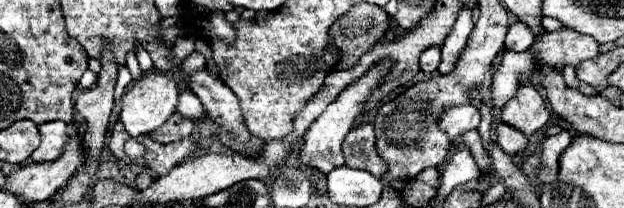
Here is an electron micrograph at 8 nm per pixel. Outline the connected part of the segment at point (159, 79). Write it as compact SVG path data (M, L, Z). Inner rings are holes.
M148 72L140 80L136 80L136 84L122 98L120 120L122 120L124 128L128 130L128 134L136 138L140 134L148 134L152 130L160 128L168 120L168 116L172 116L176 112L178 94L180 92L178 92L176 82L160 72Z

